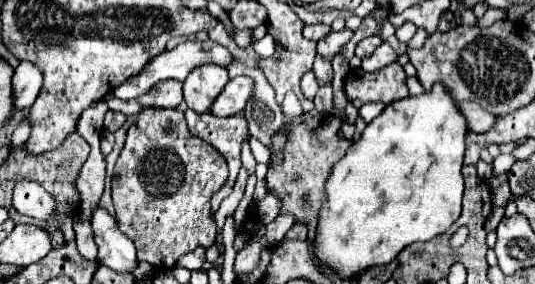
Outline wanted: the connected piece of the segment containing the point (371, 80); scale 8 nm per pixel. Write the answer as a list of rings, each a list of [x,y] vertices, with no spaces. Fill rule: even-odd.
[[[391,63],[375,73],[351,69],[343,81],[343,91],[349,99],[361,99],[363,103],[393,103],[409,95],[405,79],[407,75],[399,63]]]

